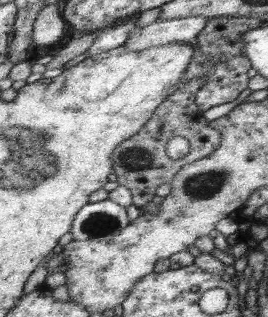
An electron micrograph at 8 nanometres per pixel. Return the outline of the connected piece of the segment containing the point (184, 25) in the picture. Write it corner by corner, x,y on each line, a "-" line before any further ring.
194,16
188,18
175,18
174,20
154,21
145,27
134,27
129,32
127,49
146,50
153,46
172,44
173,42
186,42
199,40
199,34
206,28
210,18

